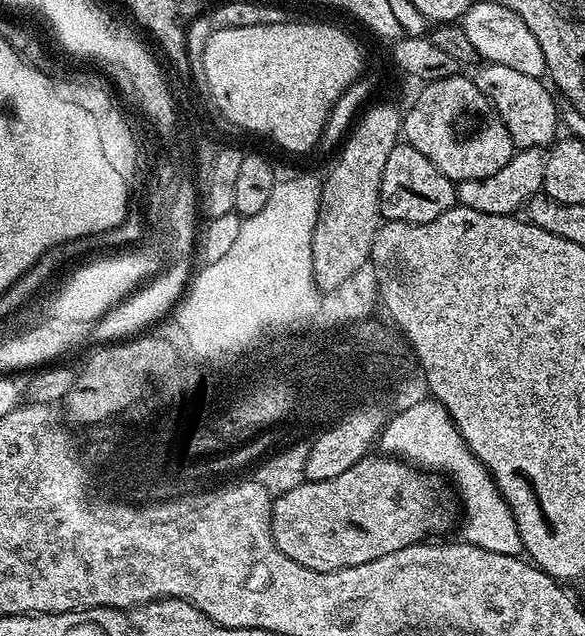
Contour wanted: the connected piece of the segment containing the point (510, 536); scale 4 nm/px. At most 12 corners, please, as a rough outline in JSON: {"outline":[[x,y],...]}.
{"outline":[[474,455],[451,476],[466,518],[460,537],[503,556],[522,553],[519,528]]}

